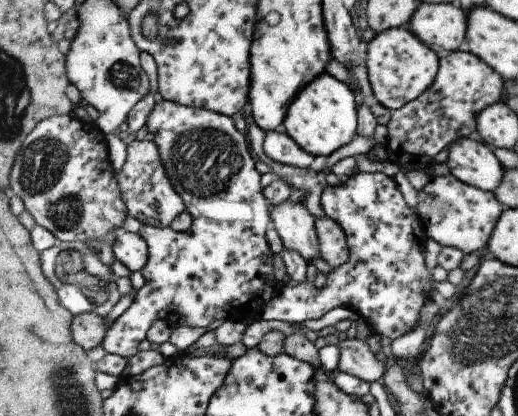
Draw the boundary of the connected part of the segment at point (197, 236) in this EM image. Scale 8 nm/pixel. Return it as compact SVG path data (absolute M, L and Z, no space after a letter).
M163 99L155 104L146 126L154 135L153 142L160 148L168 176L185 201L194 223L188 231L143 226L140 234L149 245L149 264L141 271L146 284L134 304L112 324L112 328L107 328L101 345L107 354L115 353L126 359L145 348L147 334L158 321L166 321L172 328L208 328L218 319L234 322L244 322L250 317L258 319L283 287L274 278L274 252L266 238L266 232L273 226L272 205L260 184L260 172L256 170L249 140L236 128L234 117Z

